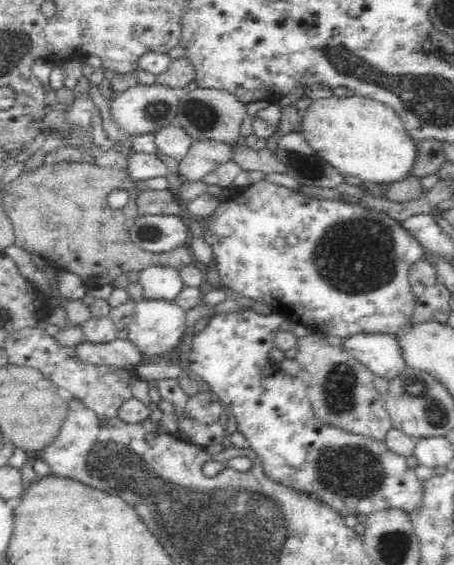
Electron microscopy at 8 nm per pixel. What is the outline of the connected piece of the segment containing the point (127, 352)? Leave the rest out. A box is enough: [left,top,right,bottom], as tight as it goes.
[74,339,149,368]

